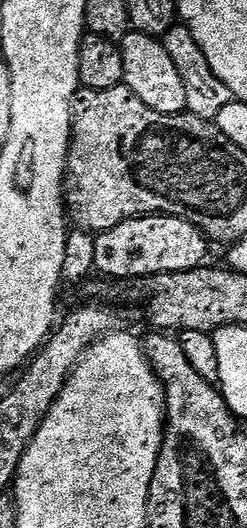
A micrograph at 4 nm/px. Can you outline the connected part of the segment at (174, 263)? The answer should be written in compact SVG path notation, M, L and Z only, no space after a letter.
M138 216L100 233L96 239L94 269L124 282L200 268L206 263L205 251L211 248L210 241L194 224L178 216Z

